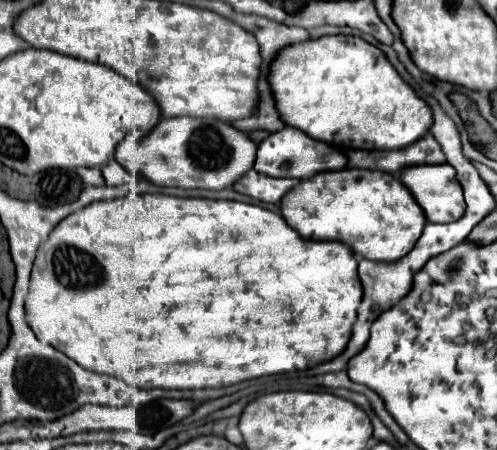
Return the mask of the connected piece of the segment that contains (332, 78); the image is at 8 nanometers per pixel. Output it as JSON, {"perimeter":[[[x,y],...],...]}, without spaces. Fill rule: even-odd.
{"perimeter":[[[325,36],[287,46],[271,64],[269,84],[277,100],[277,110],[287,126],[299,128],[307,136],[315,136],[315,140],[335,144],[343,150],[349,146],[361,150],[403,150],[421,140],[433,124],[429,104],[399,76],[377,46],[357,36]]]}

